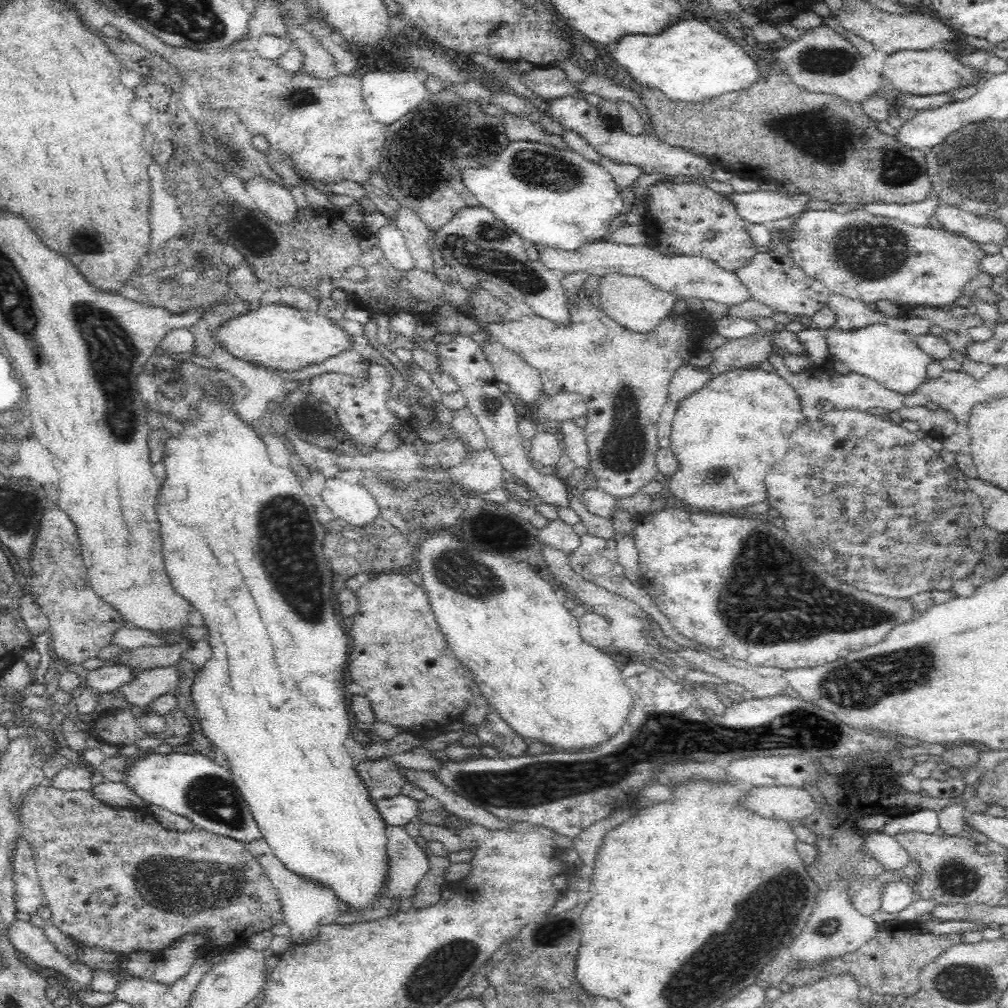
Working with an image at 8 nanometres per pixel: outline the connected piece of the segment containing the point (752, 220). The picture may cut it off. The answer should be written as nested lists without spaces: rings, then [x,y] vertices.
[[[807,190],[790,197],[784,193],[764,192],[733,192],[729,196],[740,216],[750,224],[766,224],[769,221],[791,217],[807,210],[810,203]]]

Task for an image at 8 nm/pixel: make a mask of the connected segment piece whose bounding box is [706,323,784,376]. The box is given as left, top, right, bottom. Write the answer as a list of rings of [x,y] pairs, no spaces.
[[[774,323],[768,329],[754,332],[744,338],[727,339],[713,352],[713,362],[706,368],[712,376],[740,369],[750,364],[762,364],[771,356],[774,343],[768,335],[770,331],[780,332],[784,325]]]

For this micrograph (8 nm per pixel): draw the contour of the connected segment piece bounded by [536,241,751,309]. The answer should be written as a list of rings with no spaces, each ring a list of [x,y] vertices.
[[[596,241],[573,251],[536,245],[538,262],[541,262],[548,270],[560,275],[584,272],[588,275],[604,273],[622,273],[624,275],[640,275],[648,281],[652,281],[656,287],[671,292],[676,297],[698,298],[703,302],[709,302],[712,307],[728,308],[738,306],[746,300],[750,300],[750,292],[734,272],[728,272],[700,256],[680,256],[678,254],[666,256],[651,245],[628,246],[627,244],[612,244],[604,241]]]

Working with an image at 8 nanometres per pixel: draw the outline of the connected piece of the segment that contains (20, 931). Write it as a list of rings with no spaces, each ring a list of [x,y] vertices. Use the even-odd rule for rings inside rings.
[[[16,919],[10,926],[10,935],[18,951],[36,962],[40,968],[54,970],[64,978],[78,982],[79,986],[88,986],[93,977],[93,970],[80,961],[72,962],[64,956],[44,933],[44,929],[35,926],[26,920]]]

